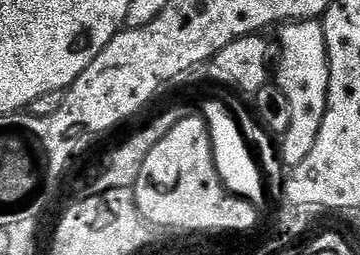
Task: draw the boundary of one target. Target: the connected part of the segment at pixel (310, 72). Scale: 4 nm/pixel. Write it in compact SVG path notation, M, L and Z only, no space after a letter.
M306 20L291 22L280 27L281 63L275 66L275 85L287 96L291 107L291 128L280 135L281 158L286 167L292 168L303 164L311 148L315 148L315 139L319 128L323 128L323 116L327 108L329 91L329 57L325 43L325 27L320 21Z

